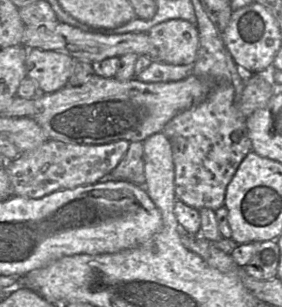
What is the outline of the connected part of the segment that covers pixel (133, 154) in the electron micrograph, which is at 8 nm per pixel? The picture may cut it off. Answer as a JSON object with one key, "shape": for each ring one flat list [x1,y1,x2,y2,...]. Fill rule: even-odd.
{"shape":[[131,142,119,164,103,180,125,180,144,187,143,142]]}

